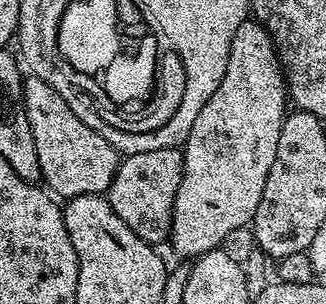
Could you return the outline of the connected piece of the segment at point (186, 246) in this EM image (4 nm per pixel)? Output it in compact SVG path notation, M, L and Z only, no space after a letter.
M246 17L235 29L235 37L231 39L231 53L227 57L227 73L223 81L219 81L219 89L211 93L211 101L203 105L199 117L195 117L195 125L191 125L188 135L185 136L183 144L183 154L185 164L183 165L183 177L179 181L179 193L175 193L175 205L173 206L173 220L169 226L168 242L173 243L173 251L182 260L193 261L199 255L206 255L208 251L216 251L222 246L221 243L232 231L237 231L241 226L248 224L252 220L256 207L259 205L260 198L263 197L264 182L271 170L271 164L275 162L275 149L279 145L279 129L283 125L287 114L287 88L285 85L285 73L281 70L281 62L277 56L277 50L273 44L272 37L267 33L267 29L262 23L257 22L252 17Z

